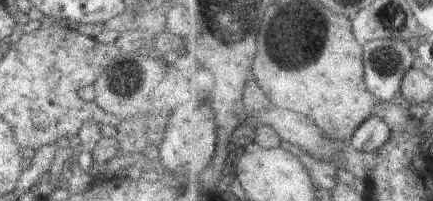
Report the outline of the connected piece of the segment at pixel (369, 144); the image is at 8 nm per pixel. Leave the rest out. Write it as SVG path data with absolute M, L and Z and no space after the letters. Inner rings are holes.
M373 115L352 136L352 146L362 151L377 151L390 141L394 131L385 119Z

